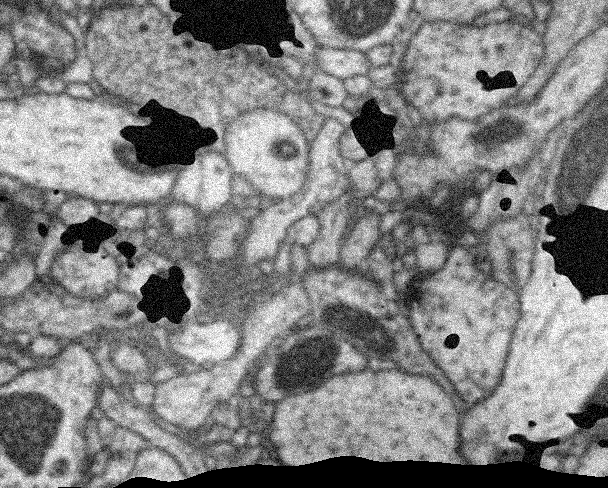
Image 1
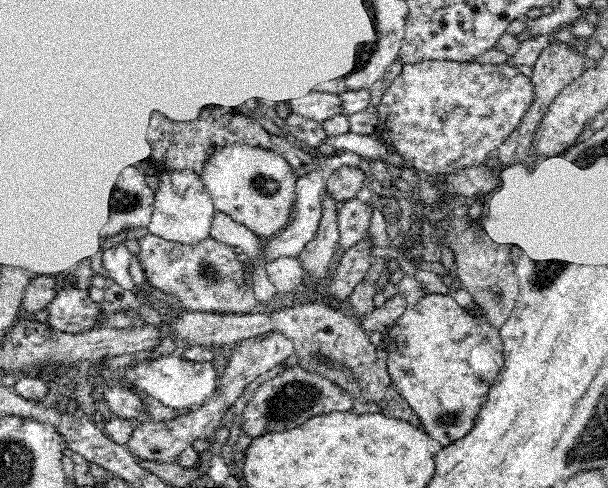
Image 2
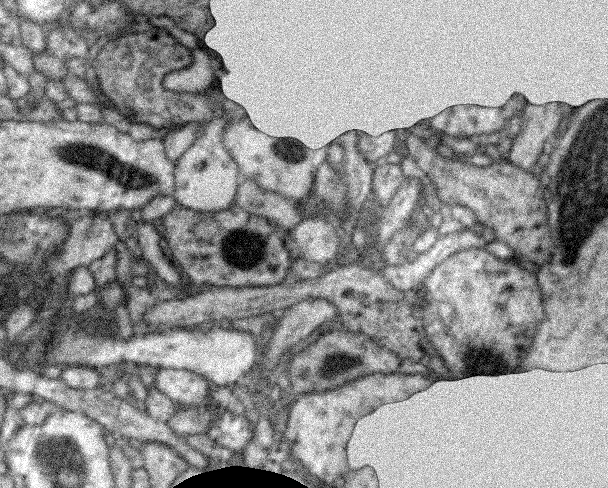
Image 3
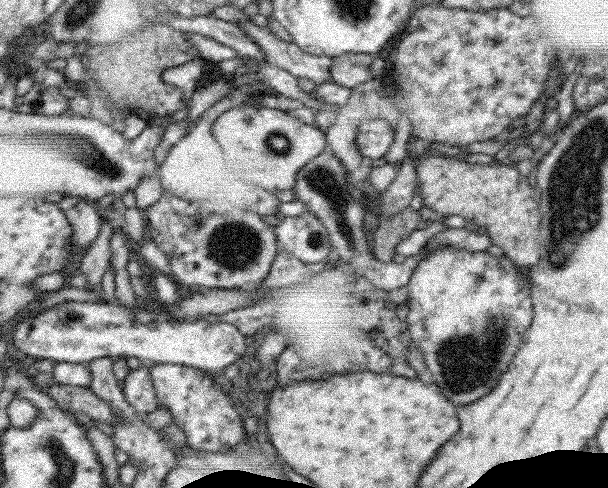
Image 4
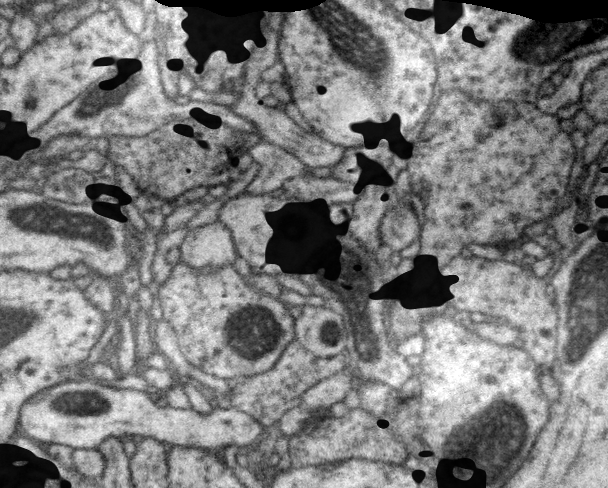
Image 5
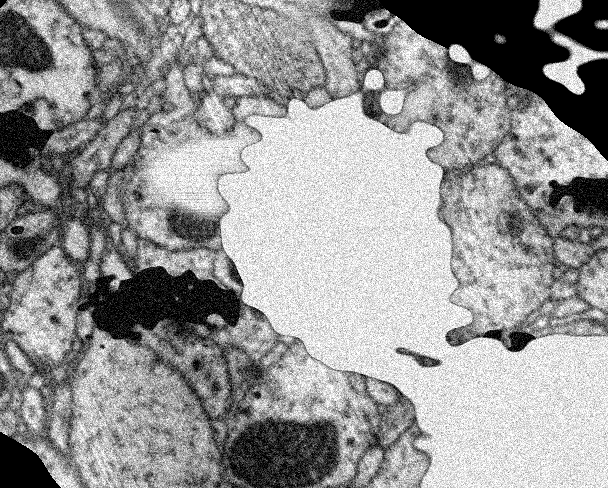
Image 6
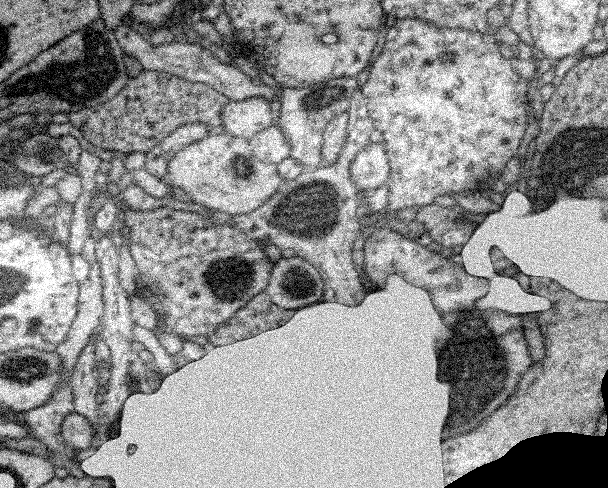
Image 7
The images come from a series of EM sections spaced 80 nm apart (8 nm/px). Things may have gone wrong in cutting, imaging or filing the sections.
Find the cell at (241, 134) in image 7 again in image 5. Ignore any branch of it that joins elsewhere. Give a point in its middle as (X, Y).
(276, 165)

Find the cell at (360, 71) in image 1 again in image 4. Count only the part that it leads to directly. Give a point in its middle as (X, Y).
(288, 55)

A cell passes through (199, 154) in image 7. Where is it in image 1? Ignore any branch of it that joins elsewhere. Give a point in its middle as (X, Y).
(268, 148)

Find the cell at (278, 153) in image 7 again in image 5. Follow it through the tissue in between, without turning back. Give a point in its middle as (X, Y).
(311, 189)

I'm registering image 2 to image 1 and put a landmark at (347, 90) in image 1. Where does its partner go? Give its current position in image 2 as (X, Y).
(330, 133)

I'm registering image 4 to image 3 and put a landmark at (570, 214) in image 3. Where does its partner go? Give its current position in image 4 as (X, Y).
(559, 220)

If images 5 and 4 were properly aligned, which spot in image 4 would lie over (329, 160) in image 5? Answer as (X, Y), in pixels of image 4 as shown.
(309, 69)

